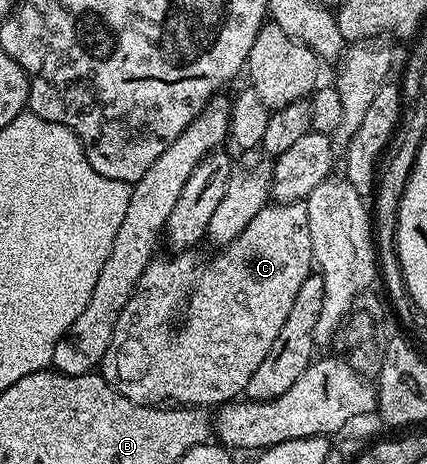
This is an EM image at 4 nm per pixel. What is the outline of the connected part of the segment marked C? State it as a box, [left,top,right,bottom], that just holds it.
[103,204,314,406]

